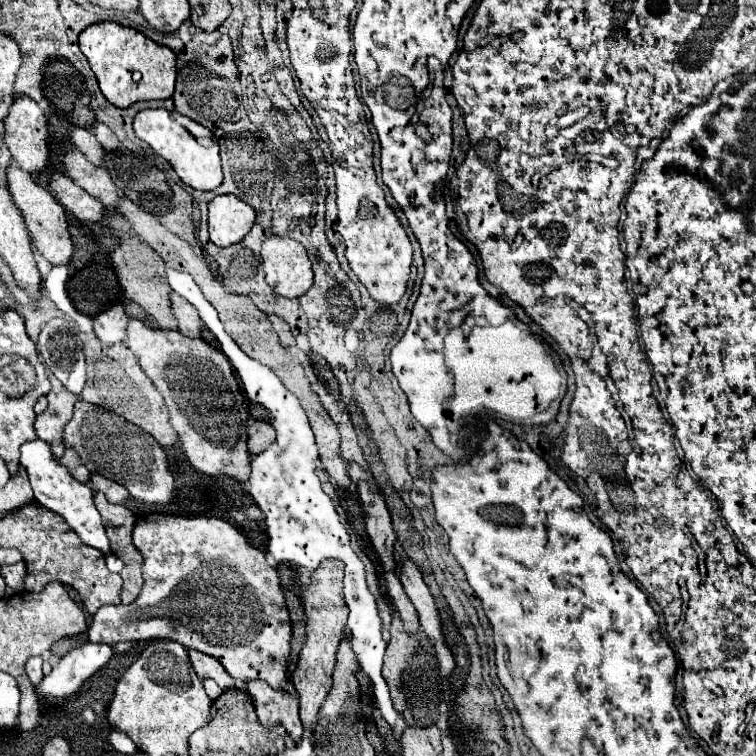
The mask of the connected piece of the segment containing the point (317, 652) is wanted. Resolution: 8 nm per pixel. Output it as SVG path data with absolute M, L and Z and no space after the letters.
M327 559L319 565L319 569L311 577L309 589L303 591L303 609L307 619L307 641L299 653L297 669L291 675L291 679L299 693L301 723L305 729L313 733L315 727L319 725L319 707L323 699L327 699L327 691L331 689L335 653L347 623L347 603L343 597L343 563L341 561Z

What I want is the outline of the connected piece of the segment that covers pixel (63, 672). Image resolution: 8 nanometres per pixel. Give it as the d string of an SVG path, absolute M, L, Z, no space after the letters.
M85 643L61 657L51 675L43 677L35 693L39 693L39 697L69 697L67 693L75 693L93 673L105 667L111 657L113 645Z

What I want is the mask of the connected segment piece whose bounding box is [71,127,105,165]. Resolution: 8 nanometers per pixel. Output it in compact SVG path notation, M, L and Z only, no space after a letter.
M75 127L71 133L71 143L95 165L103 165L105 159L105 151L101 147L101 143L95 139L95 135L87 129L79 129Z

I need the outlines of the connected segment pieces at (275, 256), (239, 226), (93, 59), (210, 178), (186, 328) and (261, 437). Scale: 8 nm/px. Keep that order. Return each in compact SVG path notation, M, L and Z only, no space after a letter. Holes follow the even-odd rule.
M269 237L261 249L265 279L271 289L287 299L301 297L313 285L313 269L307 249L287 237Z
M217 195L209 203L209 237L219 247L239 243L255 223L255 209L235 195Z
M101 21L93 23L91 27L85 27L79 35L79 47L83 55L89 59L89 65L97 77L101 93L117 107L129 107L137 101L149 101L149 99L167 99L173 95L175 89L175 61L177 55L137 29L131 29L121 23L113 21ZM133 73L139 73L141 79L135 81Z
M143 109L135 115L133 129L139 139L143 139L147 145L153 147L157 155L161 155L171 163L171 167L185 185L199 191L211 191L221 185L223 173L221 173L219 145L215 135L201 123L195 123L193 119L187 119L185 115L167 109Z
M171 293L171 303L173 303L173 313L179 319L179 331L193 339L201 337L203 321L199 319L199 311L195 311L195 307L191 307L191 303L187 303L177 293Z
M255 421L249 427L249 451L253 455L265 451L273 441L275 441L275 431L273 427L269 427L267 421Z

